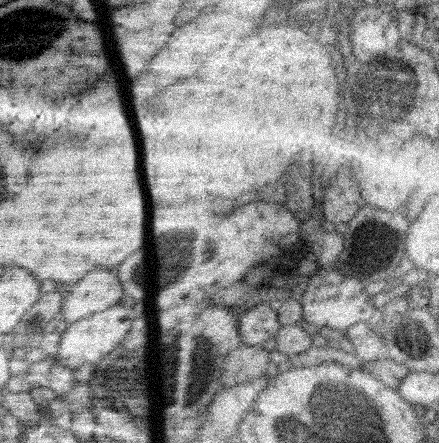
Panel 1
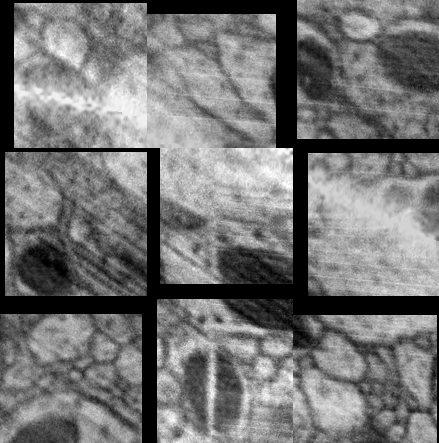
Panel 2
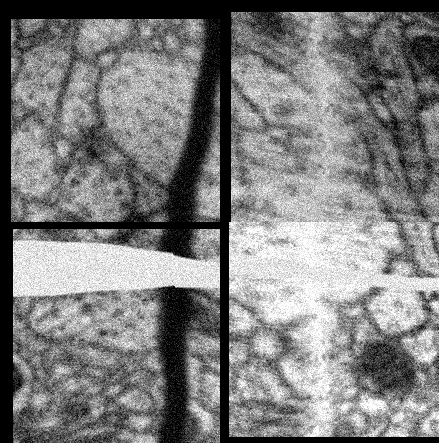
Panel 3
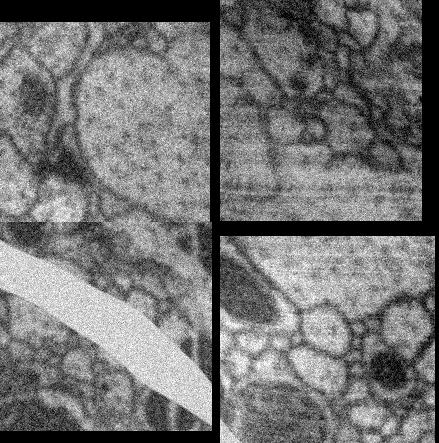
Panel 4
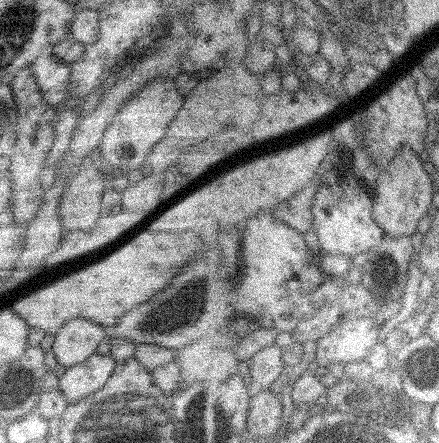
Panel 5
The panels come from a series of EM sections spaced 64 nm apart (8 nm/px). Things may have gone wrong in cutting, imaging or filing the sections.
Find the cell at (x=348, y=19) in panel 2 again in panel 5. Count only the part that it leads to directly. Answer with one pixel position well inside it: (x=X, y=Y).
(x=49, y=76)

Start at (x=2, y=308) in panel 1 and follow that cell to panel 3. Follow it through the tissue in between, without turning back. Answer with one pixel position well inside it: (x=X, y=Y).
(x=399, y=309)

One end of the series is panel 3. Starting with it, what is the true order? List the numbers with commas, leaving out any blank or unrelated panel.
3, 5, 4, 1, 2

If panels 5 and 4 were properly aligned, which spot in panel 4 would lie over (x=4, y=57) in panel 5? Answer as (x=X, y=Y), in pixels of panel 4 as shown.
(x=409, y=10)

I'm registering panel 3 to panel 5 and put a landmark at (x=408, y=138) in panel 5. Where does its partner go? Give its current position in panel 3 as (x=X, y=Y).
(x=29, y=111)

